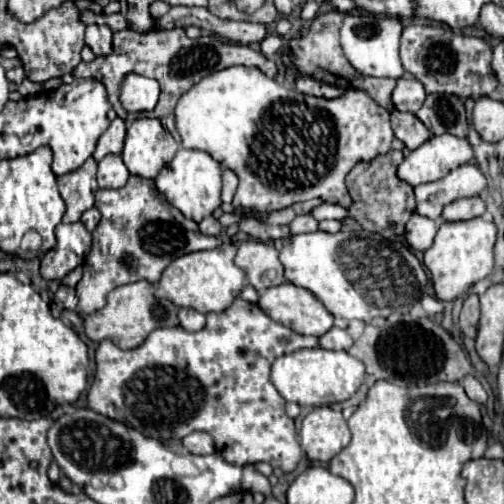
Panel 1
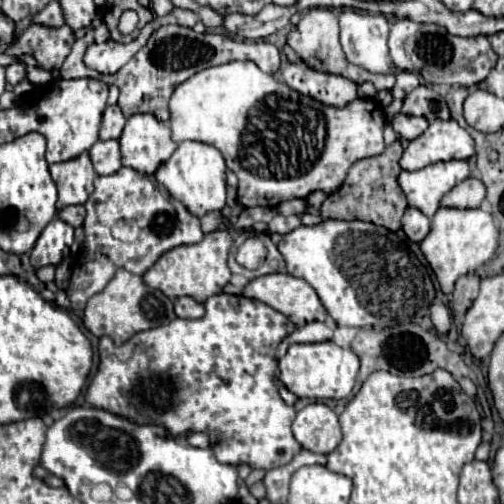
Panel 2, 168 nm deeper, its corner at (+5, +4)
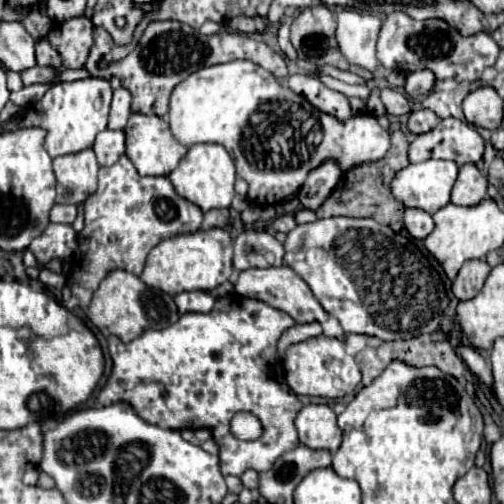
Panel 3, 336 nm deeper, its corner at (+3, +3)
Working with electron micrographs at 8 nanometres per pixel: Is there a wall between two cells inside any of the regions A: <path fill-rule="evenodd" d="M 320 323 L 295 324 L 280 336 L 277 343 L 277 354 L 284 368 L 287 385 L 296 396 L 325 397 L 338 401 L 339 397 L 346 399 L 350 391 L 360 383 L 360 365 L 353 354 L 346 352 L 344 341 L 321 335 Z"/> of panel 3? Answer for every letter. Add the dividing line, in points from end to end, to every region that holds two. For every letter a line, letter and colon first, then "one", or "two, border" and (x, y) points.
A: two, border (320, 334), (290, 344), (285, 349), (284, 356), (280, 359)

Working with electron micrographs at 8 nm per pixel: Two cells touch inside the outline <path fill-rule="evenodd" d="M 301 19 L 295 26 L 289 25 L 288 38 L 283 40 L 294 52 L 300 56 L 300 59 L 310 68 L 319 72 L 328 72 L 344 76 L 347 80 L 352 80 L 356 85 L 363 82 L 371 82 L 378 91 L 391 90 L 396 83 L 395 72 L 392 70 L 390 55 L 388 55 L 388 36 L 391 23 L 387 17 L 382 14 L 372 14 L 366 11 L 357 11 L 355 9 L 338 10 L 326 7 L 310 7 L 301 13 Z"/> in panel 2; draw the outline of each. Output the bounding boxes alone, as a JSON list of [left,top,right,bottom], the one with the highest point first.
[[283,7,396,91],[339,9,392,74]]

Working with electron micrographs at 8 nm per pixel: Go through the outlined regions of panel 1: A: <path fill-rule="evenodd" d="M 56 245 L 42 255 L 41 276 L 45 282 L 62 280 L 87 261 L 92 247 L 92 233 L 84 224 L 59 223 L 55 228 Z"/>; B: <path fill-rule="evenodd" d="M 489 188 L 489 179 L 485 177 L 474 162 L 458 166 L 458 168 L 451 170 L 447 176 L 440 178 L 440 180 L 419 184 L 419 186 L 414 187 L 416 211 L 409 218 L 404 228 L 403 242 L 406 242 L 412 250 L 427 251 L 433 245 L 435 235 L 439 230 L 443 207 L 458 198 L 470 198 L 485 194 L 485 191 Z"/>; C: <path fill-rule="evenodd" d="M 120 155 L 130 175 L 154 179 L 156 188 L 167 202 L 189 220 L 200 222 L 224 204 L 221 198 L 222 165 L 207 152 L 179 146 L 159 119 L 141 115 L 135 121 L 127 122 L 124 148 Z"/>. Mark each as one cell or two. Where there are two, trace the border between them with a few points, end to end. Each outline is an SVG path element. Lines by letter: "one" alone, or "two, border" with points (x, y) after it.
A: one
B: two, border (416, 210), (421, 215), (440, 221)
C: two, border (179, 146), (172, 158), (153, 178)

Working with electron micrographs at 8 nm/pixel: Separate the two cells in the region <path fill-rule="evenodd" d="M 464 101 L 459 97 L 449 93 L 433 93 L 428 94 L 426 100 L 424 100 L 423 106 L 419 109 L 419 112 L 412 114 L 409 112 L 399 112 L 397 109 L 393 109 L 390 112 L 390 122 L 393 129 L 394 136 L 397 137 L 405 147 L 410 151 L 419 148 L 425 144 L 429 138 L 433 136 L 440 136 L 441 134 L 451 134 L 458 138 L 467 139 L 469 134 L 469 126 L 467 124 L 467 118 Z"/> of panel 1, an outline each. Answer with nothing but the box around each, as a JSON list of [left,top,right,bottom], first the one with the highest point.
[[416,93,469,139],[390,109,434,151]]

